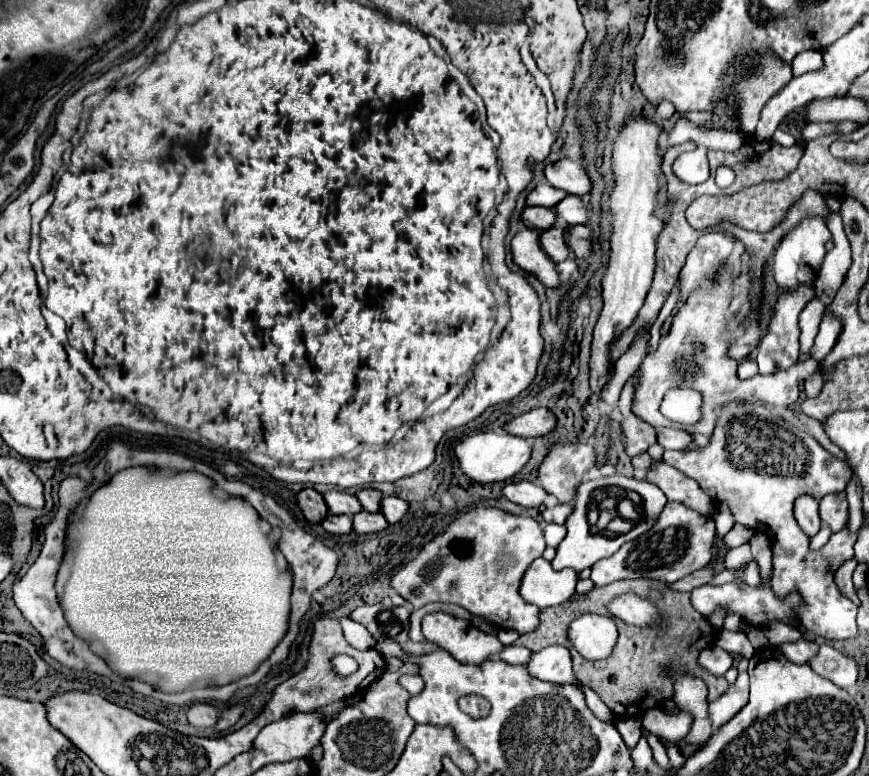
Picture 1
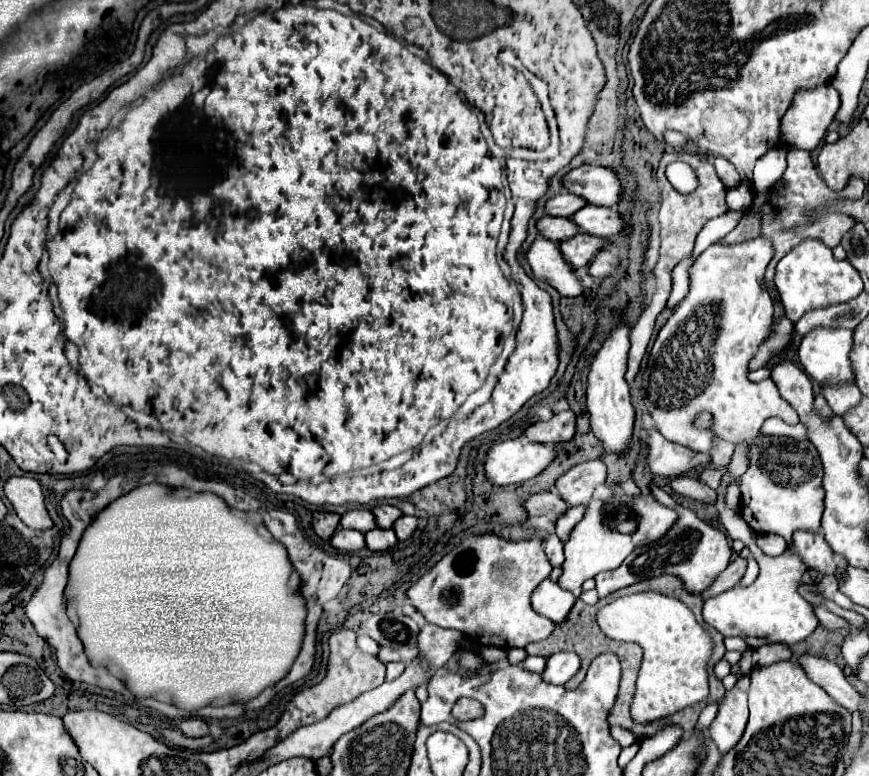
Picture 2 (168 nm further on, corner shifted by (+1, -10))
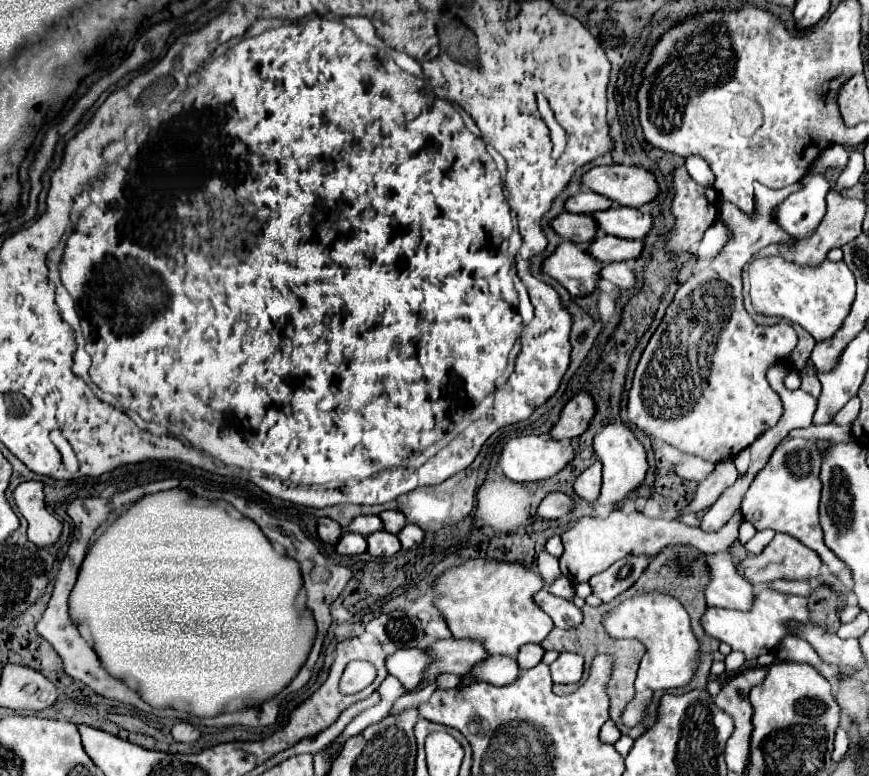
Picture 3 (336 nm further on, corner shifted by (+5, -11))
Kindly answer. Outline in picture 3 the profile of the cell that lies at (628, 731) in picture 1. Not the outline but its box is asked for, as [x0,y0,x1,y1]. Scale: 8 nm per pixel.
[601,720,621,744]

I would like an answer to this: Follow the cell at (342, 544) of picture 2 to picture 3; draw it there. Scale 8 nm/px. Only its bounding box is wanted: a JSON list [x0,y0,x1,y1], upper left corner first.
[335,532,367,556]

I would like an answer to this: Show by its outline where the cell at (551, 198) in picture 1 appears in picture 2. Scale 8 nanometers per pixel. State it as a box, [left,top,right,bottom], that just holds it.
[545,193,587,217]

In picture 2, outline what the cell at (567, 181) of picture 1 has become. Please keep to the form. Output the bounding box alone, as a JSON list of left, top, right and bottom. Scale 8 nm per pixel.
[563,165,623,207]

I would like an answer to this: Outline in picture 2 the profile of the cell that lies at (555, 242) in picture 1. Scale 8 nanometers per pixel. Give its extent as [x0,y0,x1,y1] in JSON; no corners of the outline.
[559,235,609,269]

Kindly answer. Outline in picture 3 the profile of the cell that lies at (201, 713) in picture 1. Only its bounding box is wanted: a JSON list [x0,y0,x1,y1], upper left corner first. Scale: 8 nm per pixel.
[171,720,199,742]

